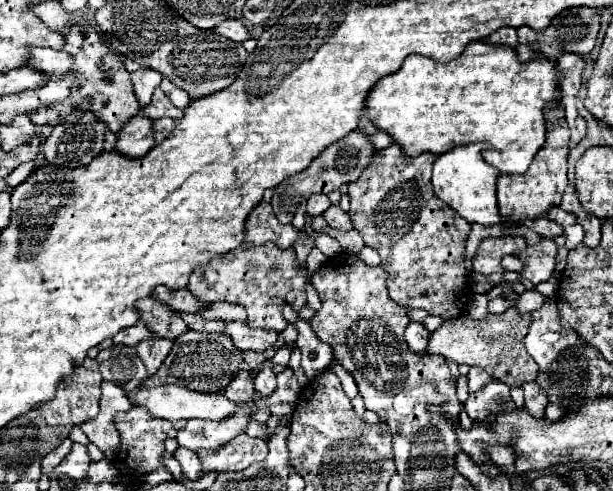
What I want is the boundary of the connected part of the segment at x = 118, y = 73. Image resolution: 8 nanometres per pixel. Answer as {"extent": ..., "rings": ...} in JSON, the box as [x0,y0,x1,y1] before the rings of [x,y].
{"extent":[29,22,141,132],"rings":[[[77,22],[69,28],[69,32],[63,32],[65,36],[65,46],[63,50],[73,58],[73,64],[69,68],[69,74],[75,76],[77,84],[71,86],[71,94],[69,98],[61,100],[61,102],[53,102],[49,106],[41,106],[37,112],[33,112],[29,118],[33,124],[37,126],[59,126],[61,118],[69,116],[73,112],[73,108],[79,108],[81,112],[91,110],[97,120],[101,120],[107,130],[111,132],[119,132],[121,126],[139,114],[141,106],[135,98],[133,92],[133,84],[129,80],[129,72],[125,70],[123,62],[105,46],[105,42],[101,40],[99,32],[87,24],[87,22]]]}

